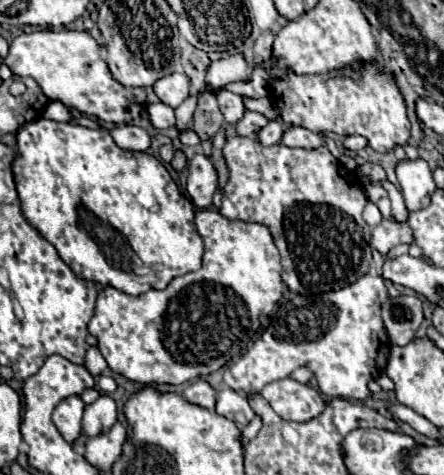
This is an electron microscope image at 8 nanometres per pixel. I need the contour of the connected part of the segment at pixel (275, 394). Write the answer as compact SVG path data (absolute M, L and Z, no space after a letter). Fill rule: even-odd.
M292 378L266 384L260 396L272 406L272 410L280 418L292 422L308 422L320 416L326 408L326 402L322 400L318 390L300 384Z

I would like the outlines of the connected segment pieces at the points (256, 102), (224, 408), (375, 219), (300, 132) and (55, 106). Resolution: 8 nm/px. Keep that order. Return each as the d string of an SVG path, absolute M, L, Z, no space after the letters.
M243 98L245 108L250 111L260 112L260 114L264 114L268 120L276 120L276 116L278 116L278 112L274 110L274 104L270 102L270 100L266 100L266 98L260 99L251 99L251 98Z
M224 388L218 392L216 400L216 412L228 420L236 418L235 416L244 416L246 422L250 422L256 414L252 406L248 404L246 396L238 396L238 392L230 392L230 388Z
M368 202L368 206L364 208L364 220L368 222L370 228L374 228L374 226L378 226L382 222L382 214L380 214L380 210L378 210L378 206L374 202Z
M292 126L284 132L282 136L282 144L290 146L290 148L306 148L306 150L314 150L324 146L324 136L316 134L312 130L300 128L300 126Z
M50 102L44 110L44 118L48 120L58 120L58 122L68 122L72 118L68 106L64 106L62 102Z

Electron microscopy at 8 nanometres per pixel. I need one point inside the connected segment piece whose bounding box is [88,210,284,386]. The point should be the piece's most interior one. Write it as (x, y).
(203, 320)

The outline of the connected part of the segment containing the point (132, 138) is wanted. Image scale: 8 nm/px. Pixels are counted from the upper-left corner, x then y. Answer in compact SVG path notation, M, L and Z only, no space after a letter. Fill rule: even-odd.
M116 126L110 130L114 142L124 148L124 150L132 150L132 152L146 152L150 148L150 136L146 130L138 128L138 126Z

